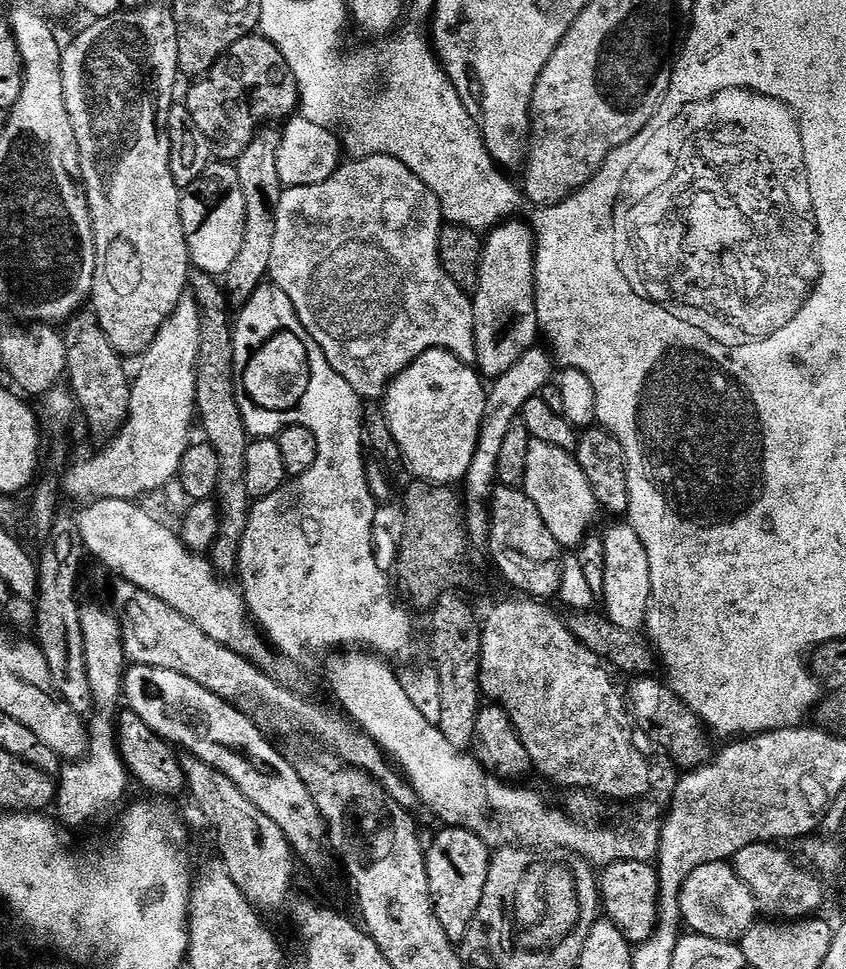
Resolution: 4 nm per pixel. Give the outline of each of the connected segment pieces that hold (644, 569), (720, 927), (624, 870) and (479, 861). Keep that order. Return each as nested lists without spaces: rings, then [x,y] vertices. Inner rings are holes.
[[[612,522],[605,532],[602,532],[602,550],[604,551],[604,569],[602,570],[602,582],[599,591],[604,592],[603,615],[607,616],[608,621],[614,626],[630,633],[637,631],[636,627],[641,627],[645,619],[648,602],[652,599],[652,587],[650,586],[650,562],[648,561],[648,551],[646,546],[642,546],[642,538],[632,529],[631,523]]]
[[[731,863],[707,864],[698,866],[680,890],[680,919],[697,936],[736,942],[757,923],[758,909]]]
[[[619,860],[603,865],[598,876],[598,891],[603,915],[612,921],[629,944],[635,946],[648,939],[656,922],[656,903],[660,897],[660,880],[649,861]]]
[[[444,826],[439,830],[441,832],[433,838],[432,845],[427,845],[424,853],[424,866],[438,922],[442,922],[442,930],[446,930],[449,940],[459,942],[463,940],[482,902],[490,849],[482,842],[482,838],[461,828]]]

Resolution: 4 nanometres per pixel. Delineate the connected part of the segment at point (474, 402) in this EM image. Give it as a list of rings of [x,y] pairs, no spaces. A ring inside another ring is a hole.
[[[441,348],[426,350],[426,354],[422,354],[392,379],[382,397],[384,417],[390,426],[390,434],[394,434],[401,461],[413,472],[416,480],[445,486],[456,486],[463,481],[478,446],[487,397],[486,384],[479,371]]]

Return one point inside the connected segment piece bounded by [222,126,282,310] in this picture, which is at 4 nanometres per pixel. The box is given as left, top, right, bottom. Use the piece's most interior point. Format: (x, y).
(257, 166)

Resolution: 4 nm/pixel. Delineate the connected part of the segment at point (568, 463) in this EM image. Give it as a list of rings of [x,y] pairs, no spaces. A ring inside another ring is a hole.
[[[532,441],[526,458],[526,474],[523,491],[538,506],[538,514],[542,514],[542,522],[554,534],[561,549],[575,549],[589,535],[592,523],[596,520],[598,505],[594,498],[594,490],[590,490],[590,482],[586,482],[586,474],[578,466],[575,455],[566,450],[558,450],[558,446],[546,446],[546,442]]]

